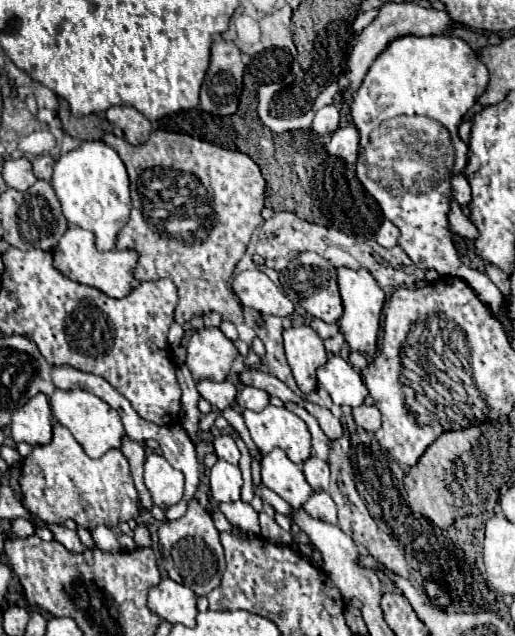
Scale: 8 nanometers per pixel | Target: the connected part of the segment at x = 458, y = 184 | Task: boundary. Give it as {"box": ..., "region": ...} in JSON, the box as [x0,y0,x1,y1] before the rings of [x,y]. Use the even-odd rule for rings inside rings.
{"box":[450,173,470,205],"region":[[[462,173],[452,175],[450,185],[452,185],[452,197],[454,197],[460,205],[468,205],[468,201],[470,201],[470,185],[468,185],[466,177],[464,177]]]}

